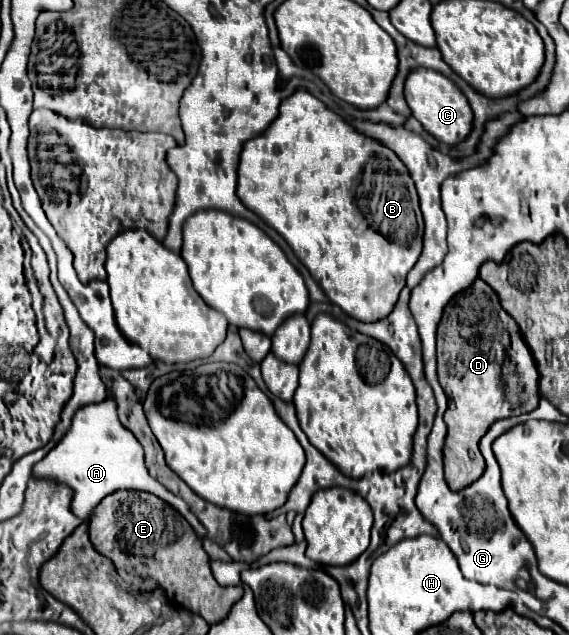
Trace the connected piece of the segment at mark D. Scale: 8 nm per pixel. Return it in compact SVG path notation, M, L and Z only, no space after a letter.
M476 279L468 291L458 293L444 309L444 317L438 325L438 361L440 365L446 365L450 389L450 405L444 413L448 427L444 445L444 475L452 491L462 491L484 473L486 463L478 449L478 443L488 427L498 419L530 413L538 407L538 369L516 321L506 311L502 311L498 295L482 279Z

